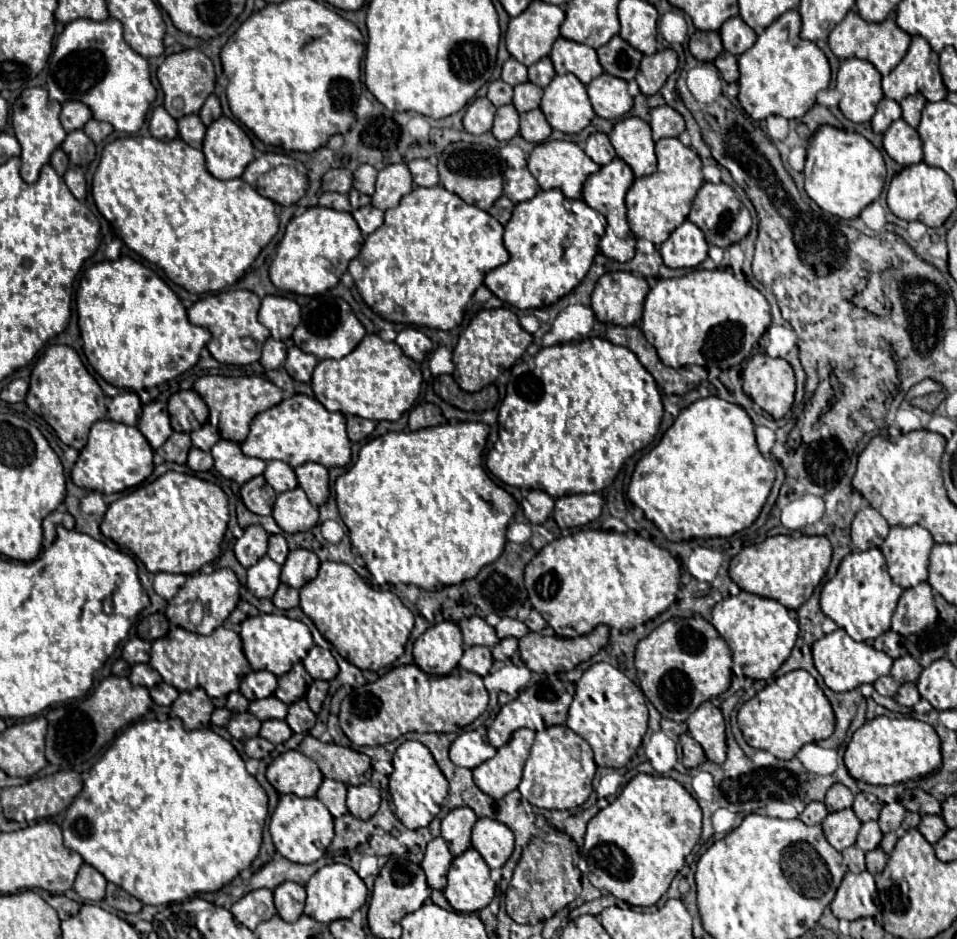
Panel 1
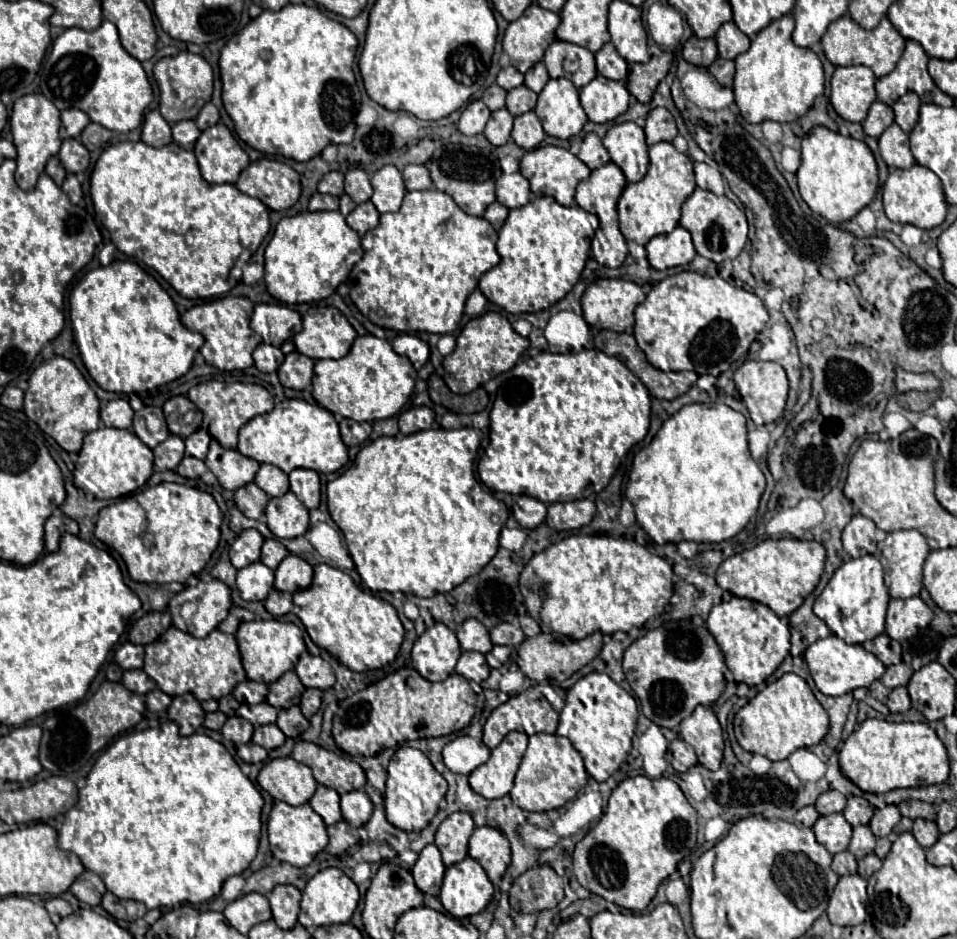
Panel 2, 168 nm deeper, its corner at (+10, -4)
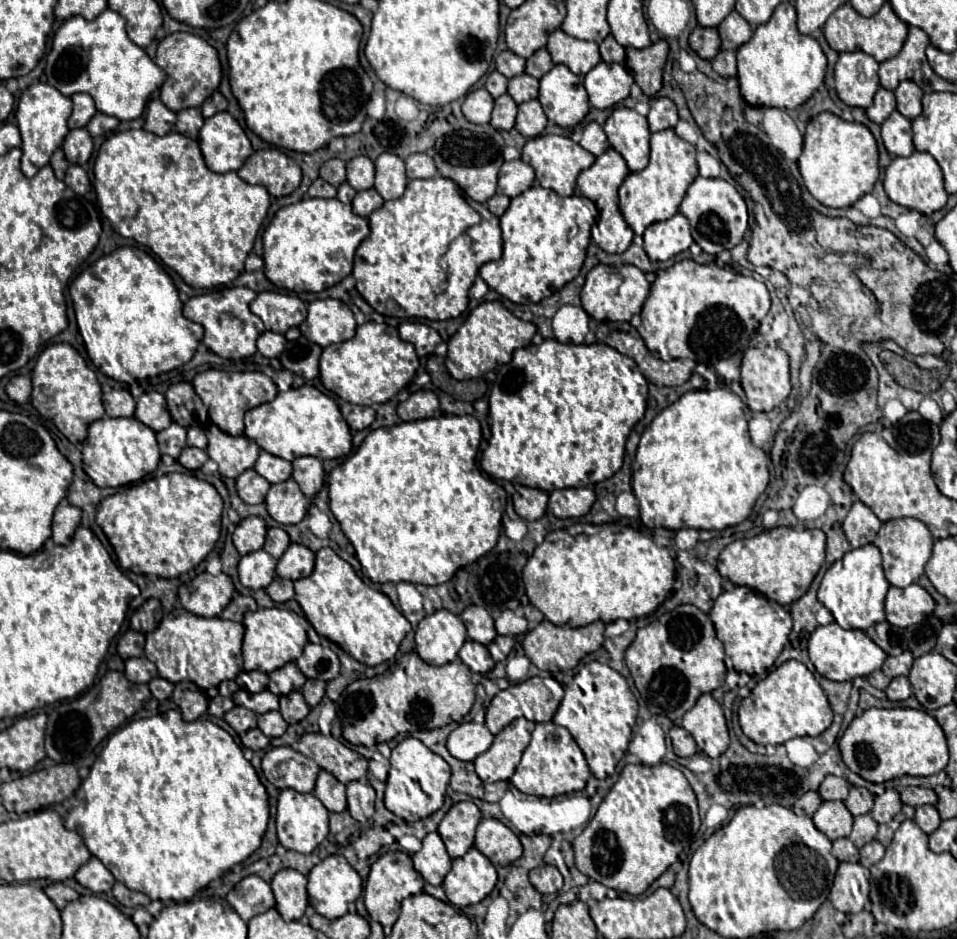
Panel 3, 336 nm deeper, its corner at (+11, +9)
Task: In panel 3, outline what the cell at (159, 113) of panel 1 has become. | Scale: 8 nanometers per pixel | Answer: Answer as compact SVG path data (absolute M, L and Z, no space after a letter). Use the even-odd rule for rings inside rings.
M152 100L146 112L146 130L154 134L168 134L176 124L176 114L168 110L160 100Z

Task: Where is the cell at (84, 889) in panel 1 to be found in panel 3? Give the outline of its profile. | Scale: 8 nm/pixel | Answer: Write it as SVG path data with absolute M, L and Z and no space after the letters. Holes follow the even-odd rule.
M94 856L76 872L76 880L92 892L110 892L116 882L110 870Z

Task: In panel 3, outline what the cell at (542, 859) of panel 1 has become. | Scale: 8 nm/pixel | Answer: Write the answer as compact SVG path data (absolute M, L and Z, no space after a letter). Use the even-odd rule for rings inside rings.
M540 866L530 870L530 882L540 894L552 894L558 892L564 885L563 876L556 866Z

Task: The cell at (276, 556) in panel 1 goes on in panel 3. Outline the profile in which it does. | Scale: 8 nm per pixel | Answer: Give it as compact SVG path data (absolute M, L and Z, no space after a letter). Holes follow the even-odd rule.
M270 528L268 530L266 544L264 544L264 550L268 554L272 554L274 558L280 558L288 546L290 546L290 536L282 528Z

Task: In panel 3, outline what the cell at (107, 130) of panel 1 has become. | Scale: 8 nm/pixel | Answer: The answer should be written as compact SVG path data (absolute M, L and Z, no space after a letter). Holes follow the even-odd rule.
M98 112L98 114L88 122L86 130L88 130L92 136L102 136L102 134L108 134L110 130L114 130L118 124L120 124L118 118L112 118L112 116L106 116L106 114L100 114L100 112Z

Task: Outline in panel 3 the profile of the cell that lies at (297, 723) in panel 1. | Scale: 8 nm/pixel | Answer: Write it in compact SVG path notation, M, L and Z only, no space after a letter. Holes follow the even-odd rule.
M290 692L286 696L280 696L280 714L286 718L288 724L296 724L302 718L306 718L310 712L310 706L306 704L304 696L300 692Z

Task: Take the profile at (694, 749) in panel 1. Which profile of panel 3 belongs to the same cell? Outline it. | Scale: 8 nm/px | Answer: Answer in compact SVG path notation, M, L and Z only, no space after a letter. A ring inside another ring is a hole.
M674 726L670 730L670 738L672 738L672 744L674 744L674 754L676 756L682 756L682 758L688 758L688 756L694 756L698 752L696 748L696 740L680 726Z

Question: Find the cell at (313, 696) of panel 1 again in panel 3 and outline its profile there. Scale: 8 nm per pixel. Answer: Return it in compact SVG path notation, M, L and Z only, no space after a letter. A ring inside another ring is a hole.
M308 680L308 682L302 686L302 696L306 698L306 704L308 704L310 708L314 708L314 706L322 700L324 692L326 692L326 684L324 684L324 682L318 682L318 680Z

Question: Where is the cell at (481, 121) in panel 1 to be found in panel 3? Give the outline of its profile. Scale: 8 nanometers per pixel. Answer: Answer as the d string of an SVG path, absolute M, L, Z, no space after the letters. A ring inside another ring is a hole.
M478 88L468 92L462 104L462 112L474 124L488 124L492 116L492 106L494 106L494 98L490 96L490 92L486 88Z

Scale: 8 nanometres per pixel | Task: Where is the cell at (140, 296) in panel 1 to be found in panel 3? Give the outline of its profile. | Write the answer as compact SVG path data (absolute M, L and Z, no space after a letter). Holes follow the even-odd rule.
M123 246L100 258L90 270L80 274L72 282L70 296L90 360L100 372L127 384L128 388L134 382L140 385L141 380L156 377L186 364L194 356L196 346L204 336L204 328L200 324L190 322L182 316L178 290L166 270L150 254L137 247Z

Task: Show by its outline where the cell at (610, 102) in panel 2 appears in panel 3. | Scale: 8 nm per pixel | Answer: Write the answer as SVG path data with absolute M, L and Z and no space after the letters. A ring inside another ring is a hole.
M600 62L584 76L584 86L594 108L612 108L630 94L632 74L622 64Z

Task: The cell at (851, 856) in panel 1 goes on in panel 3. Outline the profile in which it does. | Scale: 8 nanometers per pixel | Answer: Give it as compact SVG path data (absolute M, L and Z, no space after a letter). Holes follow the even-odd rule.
M838 838L834 840L832 846L832 854L840 860L840 862L858 862L858 848L848 840L848 838Z

